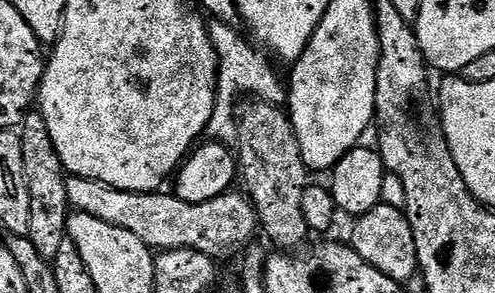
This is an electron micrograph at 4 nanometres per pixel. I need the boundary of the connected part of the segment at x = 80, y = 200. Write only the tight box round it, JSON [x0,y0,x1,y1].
[64,176,258,260]

